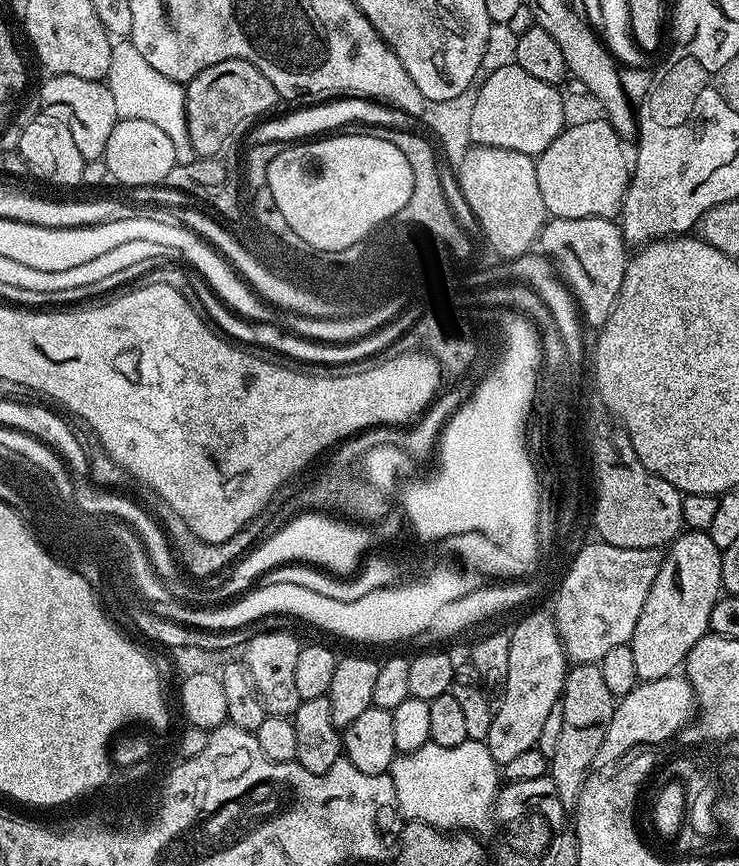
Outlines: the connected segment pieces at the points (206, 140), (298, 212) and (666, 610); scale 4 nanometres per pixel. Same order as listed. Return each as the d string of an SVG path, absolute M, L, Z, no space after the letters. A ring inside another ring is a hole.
M227 60L202 70L193 80L188 81L184 93L192 150L221 153L235 149L235 144L239 140L241 143L253 125L271 113L268 111L275 104L278 104L278 97L274 86L270 86L270 78L266 78L266 74L262 74L262 70L250 62Z
M354 134L349 140L328 140L328 144L312 144L312 148L304 148L296 152L284 152L276 164L272 164L272 193L276 195L276 204L280 204L280 209L284 211L284 216L288 216L288 224L296 228L299 235L312 239L312 244L320 243L322 246L340 248L343 245L352 244L359 237L364 237L368 233L368 228L375 226L376 222L387 212L398 209L401 203L408 201L408 188L410 178L408 177L408 164L403 156L391 146L386 146L383 135L360 136Z
M681 531L667 552L654 578L654 586L650 586L650 594L646 594L646 606L642 606L642 614L638 614L638 626L634 626L630 641L634 650L634 667L638 670L640 682L666 678L683 665L690 650L694 650L702 637L709 635L710 614L722 596L722 550L714 546L714 538L710 538L707 532Z

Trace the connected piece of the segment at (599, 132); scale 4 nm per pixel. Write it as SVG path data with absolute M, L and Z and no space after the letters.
M607 119L584 120L581 124L569 123L563 132L546 146L546 150L535 157L538 174L538 190L542 190L542 202L548 216L552 218L594 218L606 216L616 218L624 207L624 191L630 183L630 160L624 157L622 138Z

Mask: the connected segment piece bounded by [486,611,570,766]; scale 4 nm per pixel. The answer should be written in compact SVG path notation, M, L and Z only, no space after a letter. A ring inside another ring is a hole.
M551 611L532 612L517 622L516 629L511 629L510 674L506 674L504 694L495 705L486 741L497 765L511 762L518 754L536 747L550 710L560 703L569 667L570 661L564 654L564 643L560 641L560 631Z

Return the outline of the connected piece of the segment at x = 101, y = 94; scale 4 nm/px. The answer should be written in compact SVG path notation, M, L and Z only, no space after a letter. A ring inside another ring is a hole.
M55 74L47 78L49 80L40 88L40 100L48 107L45 109L55 113L66 126L66 130L70 130L70 135L85 161L101 159L106 150L106 141L110 139L110 130L114 130L117 122L113 95L107 83Z

